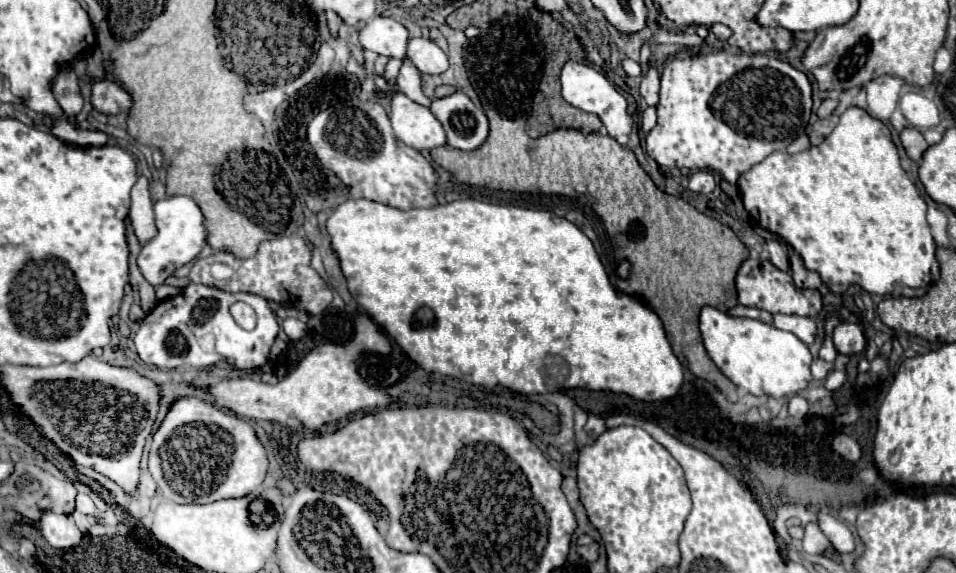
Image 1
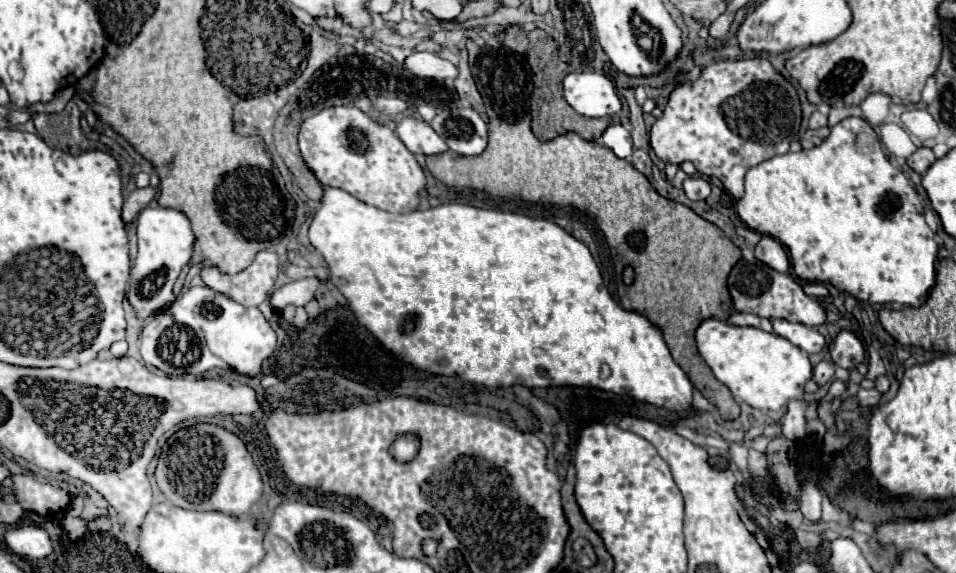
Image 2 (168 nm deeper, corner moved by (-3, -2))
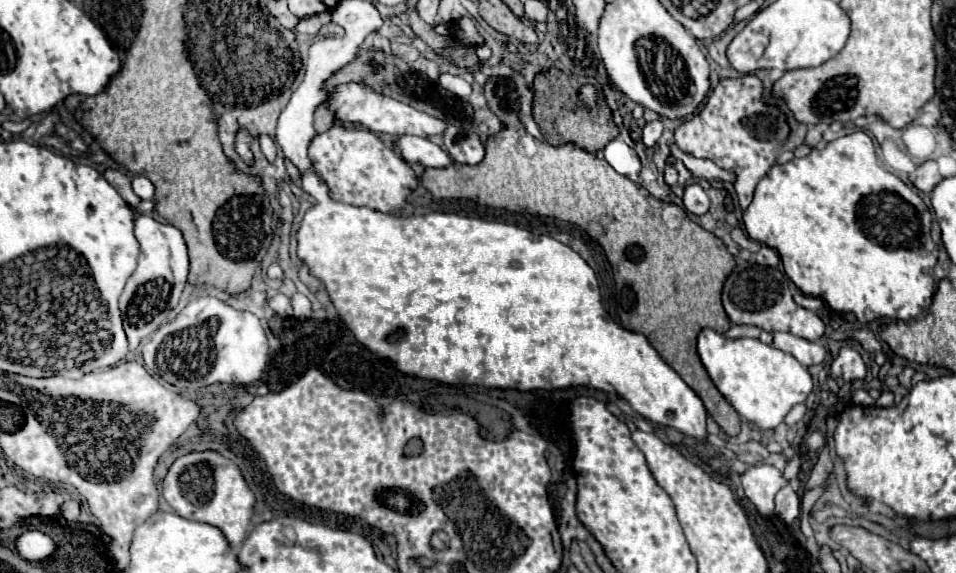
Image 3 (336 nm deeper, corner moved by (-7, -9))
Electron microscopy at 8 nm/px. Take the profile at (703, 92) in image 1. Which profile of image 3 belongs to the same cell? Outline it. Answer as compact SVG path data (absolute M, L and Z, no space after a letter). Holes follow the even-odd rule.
M749 73L735 79L721 79L707 95L703 109L675 129L673 143L693 157L711 159L717 167L731 171L735 175L733 185L739 205L741 209L747 209L753 199L755 185L775 165L777 153L787 137L787 115L777 105L763 103L763 81Z

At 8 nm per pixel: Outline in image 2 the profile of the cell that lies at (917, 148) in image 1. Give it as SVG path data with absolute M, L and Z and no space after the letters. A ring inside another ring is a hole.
M919 148L915 154L911 154L911 156L907 158L907 164L909 164L909 168L915 170L917 174L923 174L923 172L927 172L927 168L929 168L935 160L937 160L937 158L935 158L935 154L933 154L931 148Z

